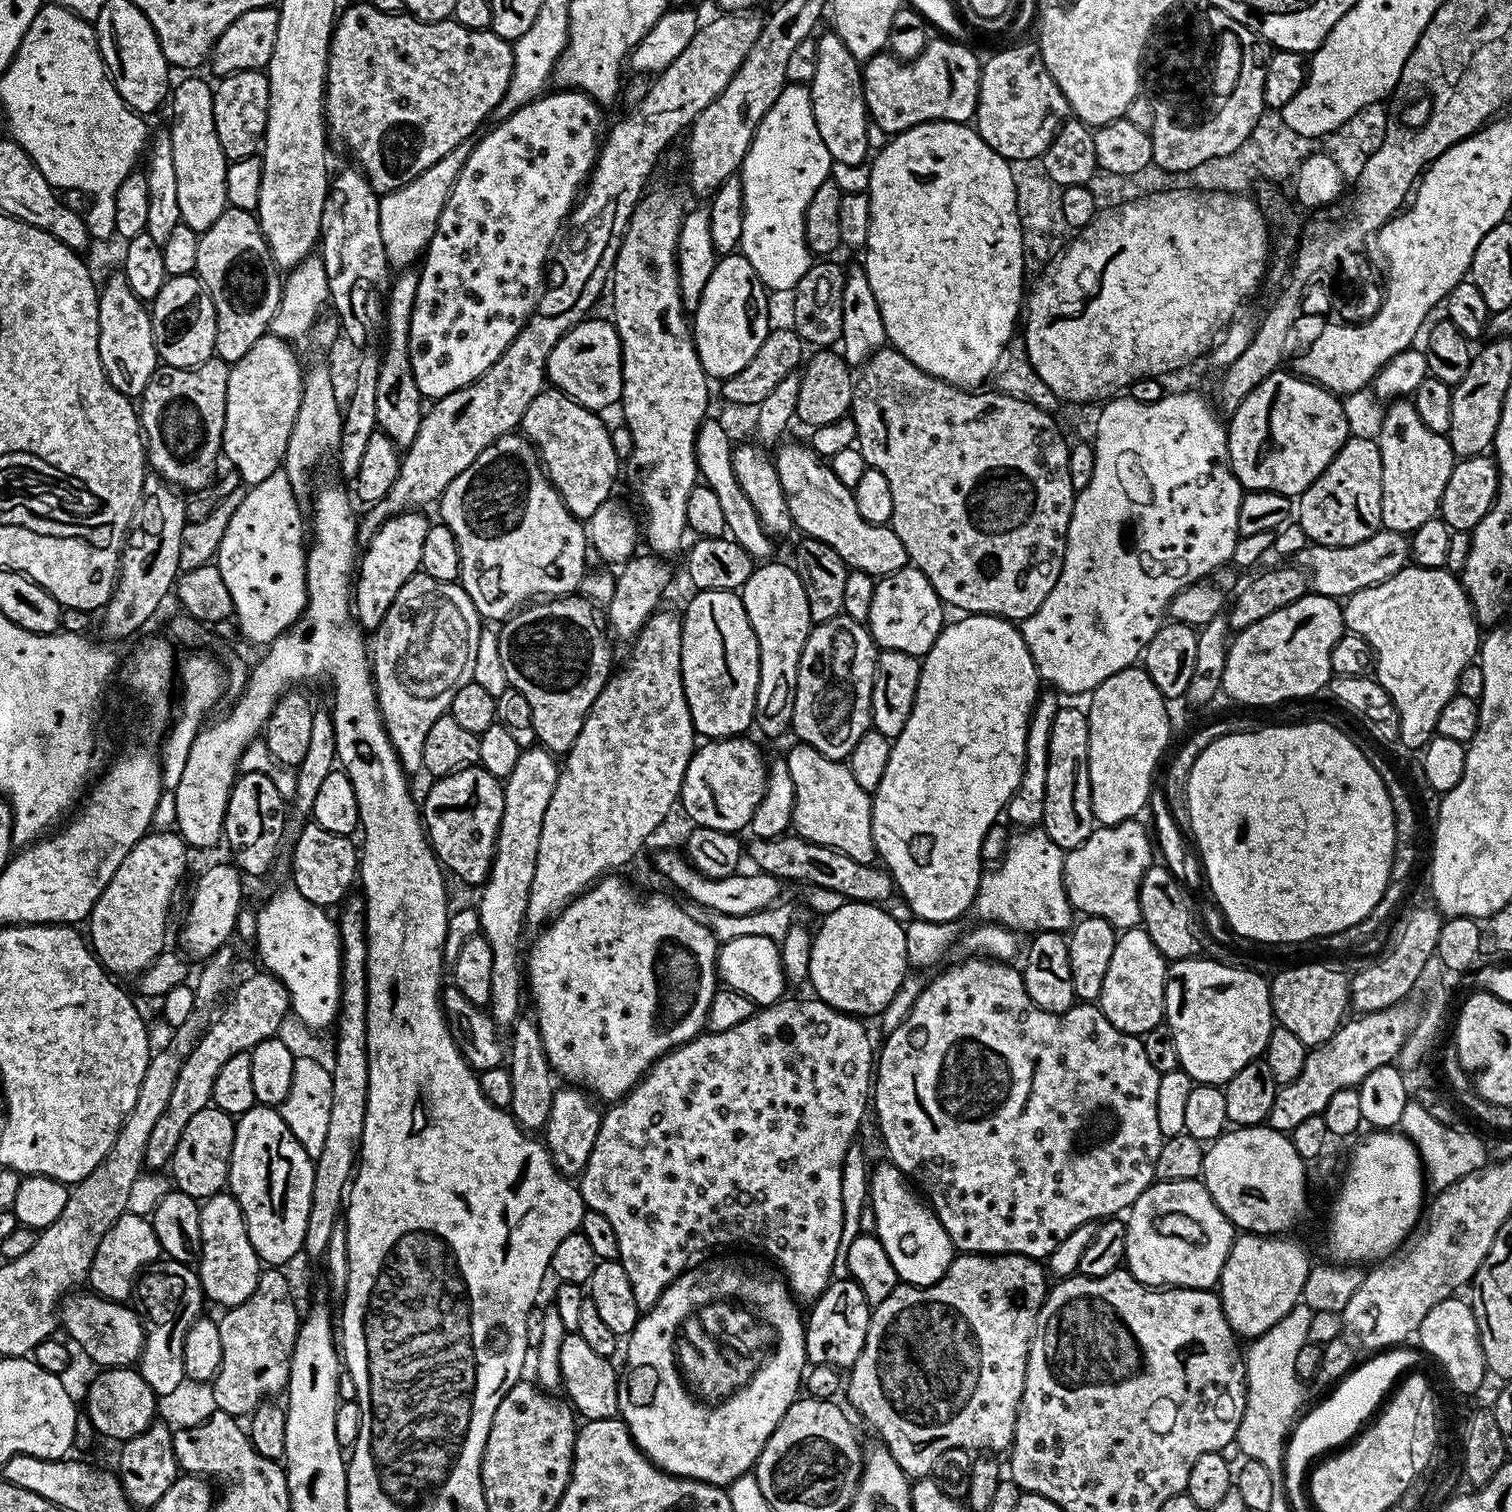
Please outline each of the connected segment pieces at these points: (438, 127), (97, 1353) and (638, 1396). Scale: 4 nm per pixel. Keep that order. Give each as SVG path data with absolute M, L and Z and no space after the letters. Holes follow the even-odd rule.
M371 2L352 4L348 9L341 11L336 17L332 30L332 41L328 47L328 82L324 86L324 119L326 128L333 137L337 136L348 147L348 152L357 160L359 171L374 186L377 194L393 192L406 182L414 182L422 170L430 170L438 158L446 158L450 150L458 145L471 141L477 135L476 127L487 116L491 117L496 111L498 102L506 94L506 86L510 86L510 74L514 70L514 54L512 44L491 30L470 30L457 24L455 19L446 20L417 20L411 14L404 12L383 12L378 10Z
M72 1294L63 1301L62 1307L58 1312L58 1320L68 1331L68 1336L93 1360L100 1364L101 1369L106 1368L126 1368L135 1365L139 1361L142 1350L144 1349L144 1322L135 1307L127 1308L129 1305L124 1302L106 1300L102 1296L87 1294L88 1296L76 1296Z
M699 1264L689 1267L660 1295L658 1302L641 1315L640 1321L626 1338L628 1357L624 1360L624 1368L622 1364L622 1382L618 1383L618 1416L627 1426L632 1441L656 1467L669 1472L672 1476L727 1486L740 1476L749 1475L755 1469L756 1459L762 1454L770 1434L774 1434L786 1410L790 1410L790 1406L801 1395L802 1381L806 1375L804 1351L806 1320L802 1312L800 1316L801 1305L794 1299L783 1279L771 1280L768 1276L755 1276L754 1273L747 1272L744 1268L735 1268L732 1264ZM684 1394L692 1402L692 1410L682 1410L686 1402Z

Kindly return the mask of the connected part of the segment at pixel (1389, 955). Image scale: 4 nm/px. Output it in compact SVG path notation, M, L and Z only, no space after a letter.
M1432 906L1412 908L1398 920L1395 921L1397 924L1392 932L1392 941L1388 949L1377 958L1376 964L1368 964L1361 972L1351 973L1350 1008L1353 1013L1381 1012L1407 1001L1416 983L1418 988L1426 969L1433 963L1442 923L1441 913Z

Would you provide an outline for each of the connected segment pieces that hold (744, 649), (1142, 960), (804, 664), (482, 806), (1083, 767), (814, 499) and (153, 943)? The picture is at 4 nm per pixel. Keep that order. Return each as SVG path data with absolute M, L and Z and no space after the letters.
M714 590L695 593L696 597L688 604L684 616L682 612L682 650L680 669L688 709L692 715L692 727L701 737L709 741L740 738L756 719L756 695L760 681L760 651L758 638L750 626L750 618L744 609L744 601L735 591Z
M1143 926L1125 928L1116 937L1114 954L1110 954L1098 1007L1118 1030L1142 1038L1164 1020L1164 979L1167 976L1168 964L1148 931Z
M841 614L813 627L804 643L796 675L796 697L790 728L793 733L796 731L797 741L814 746L814 750L826 758L847 761L854 746L858 746L858 738L872 728L872 680L876 677L877 655L872 634L861 621Z
M473 766L441 776L422 800L422 823L436 859L449 873L468 884L483 885L496 855L496 835L504 813L504 786L485 768Z
M1057 707L1048 743L1046 798L1042 831L1065 850L1090 838L1094 827L1092 787L1088 777L1088 717L1085 709Z
M781 443L775 449L774 463L780 485L786 494L786 502L792 515L793 525L797 529L801 528L805 537L821 540L826 546L833 548L844 559L849 569L865 572L867 576L873 578L889 576L890 573L905 567L909 563L909 558L898 538L898 534L894 534L892 527L866 522L866 518L862 518L862 514L858 514L853 489L846 487L842 482L838 482L838 478L833 474L831 467L821 457L817 456L807 443L786 443Z
M149 831L148 835L143 836L132 847L130 854L122 858L118 870L114 870L114 878L110 878L106 890L102 890L102 894L96 899L91 912L88 913L86 936L90 941L90 947L96 959L112 974L117 974L116 972L139 974L145 968L149 968L166 948L164 935L168 932L168 911L172 908L172 895L175 894L176 887L179 886L180 879L183 878L184 871L188 868L190 848L179 831L156 831Z

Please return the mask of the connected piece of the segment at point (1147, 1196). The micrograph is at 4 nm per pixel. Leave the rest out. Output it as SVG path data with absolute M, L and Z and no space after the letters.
M1198 1178L1182 1179L1178 1182L1155 1181L1129 1208L1125 1228L1127 1240L1124 1260L1127 1271L1140 1284L1159 1288L1213 1289L1220 1281L1236 1237L1235 1225L1222 1214L1208 1188Z

